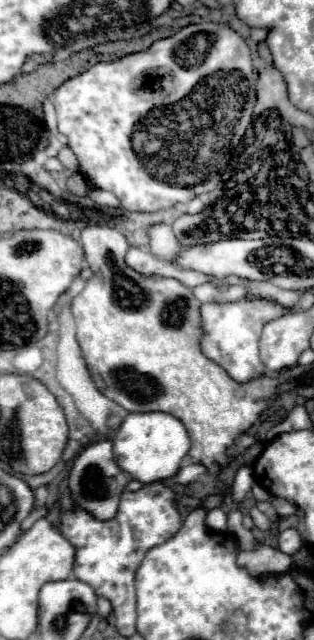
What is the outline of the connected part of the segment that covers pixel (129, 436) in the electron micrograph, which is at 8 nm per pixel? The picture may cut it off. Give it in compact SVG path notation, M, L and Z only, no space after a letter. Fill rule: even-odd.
M164 412L128 414L126 420L120 424L112 442L118 466L132 478L140 480L142 484L174 478L182 466L182 460L190 452L190 440L184 424L178 418Z

